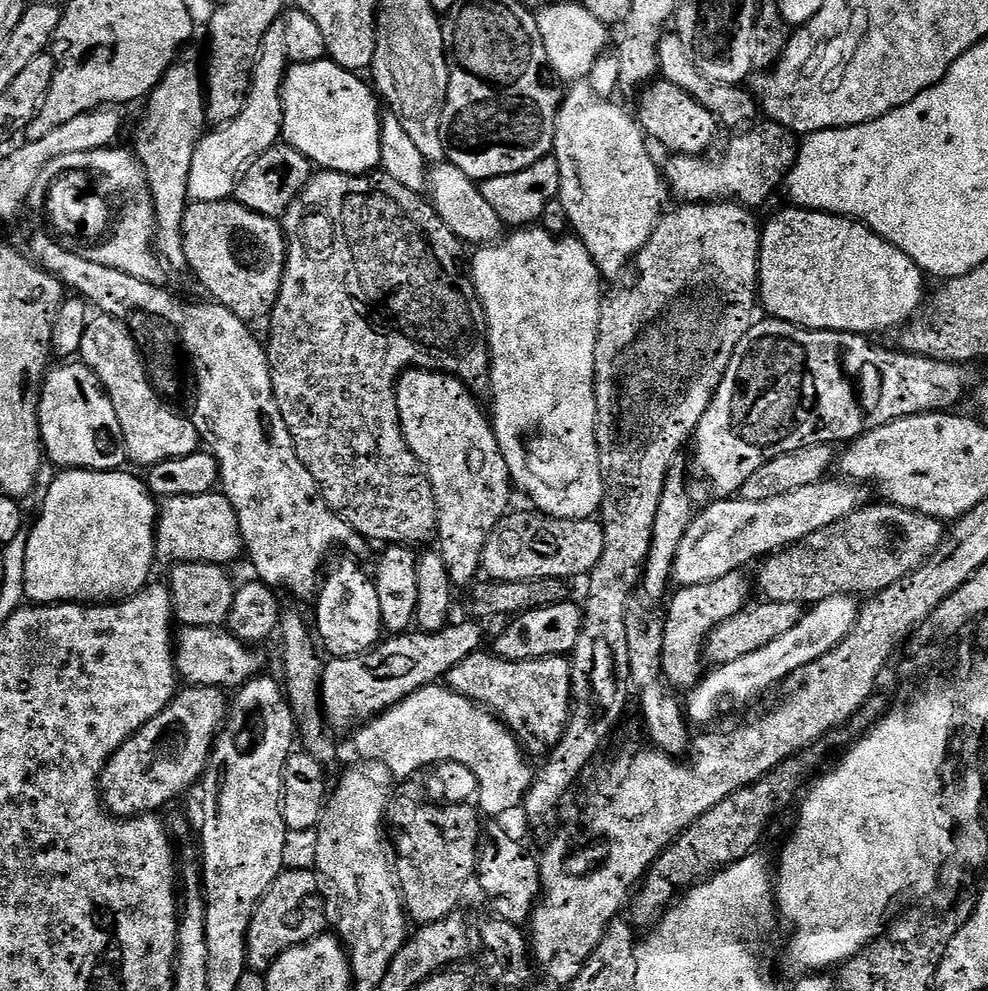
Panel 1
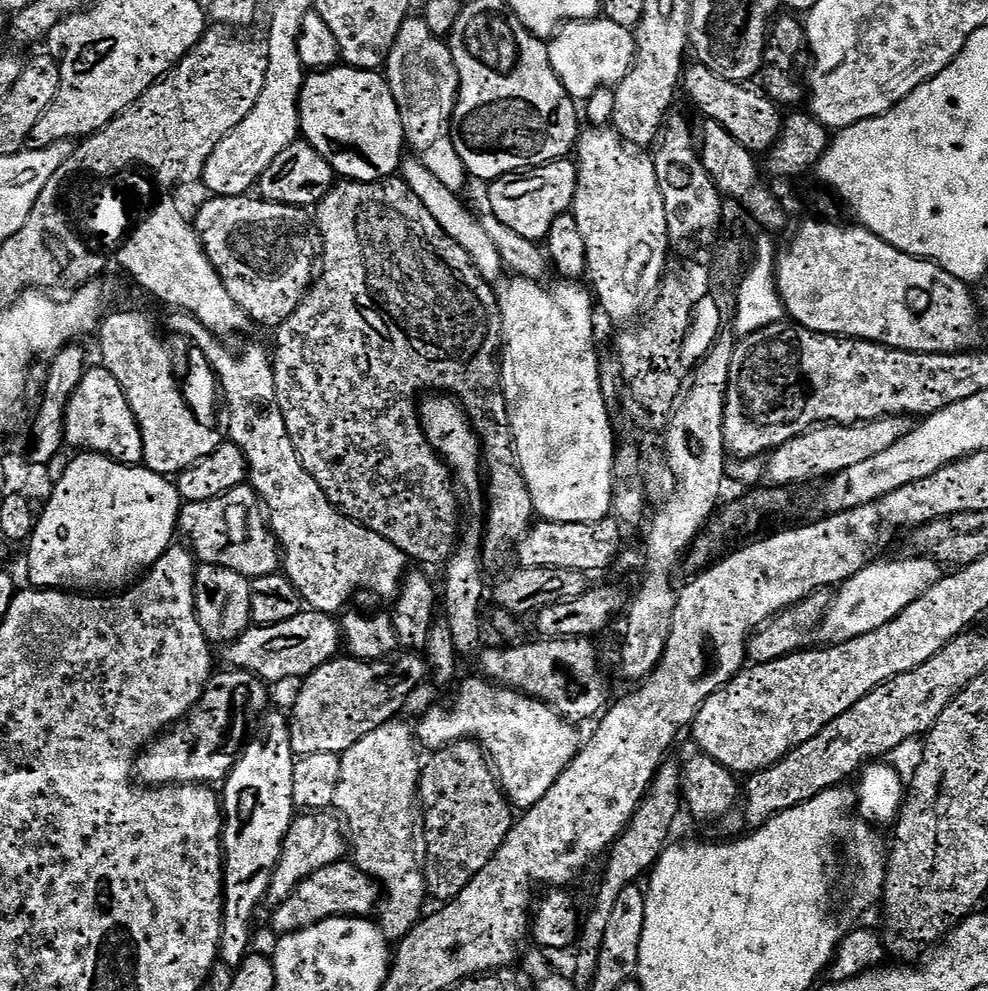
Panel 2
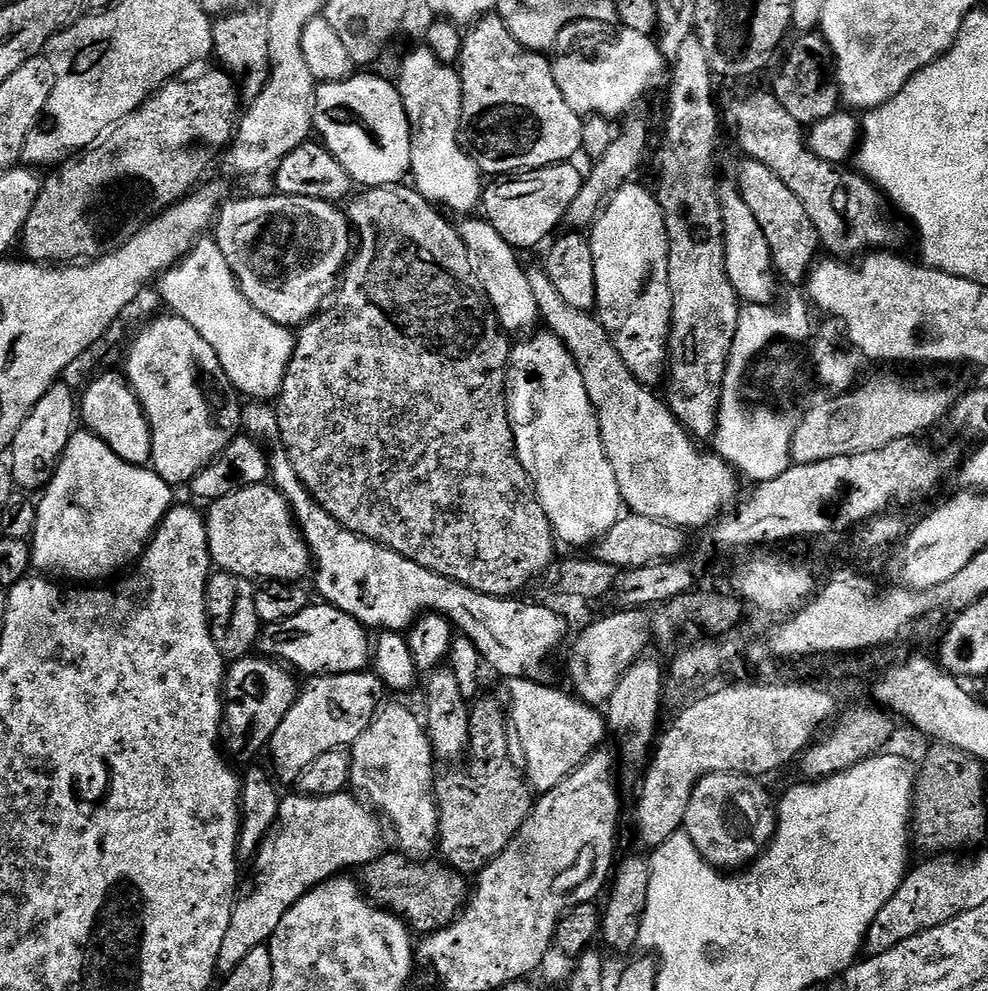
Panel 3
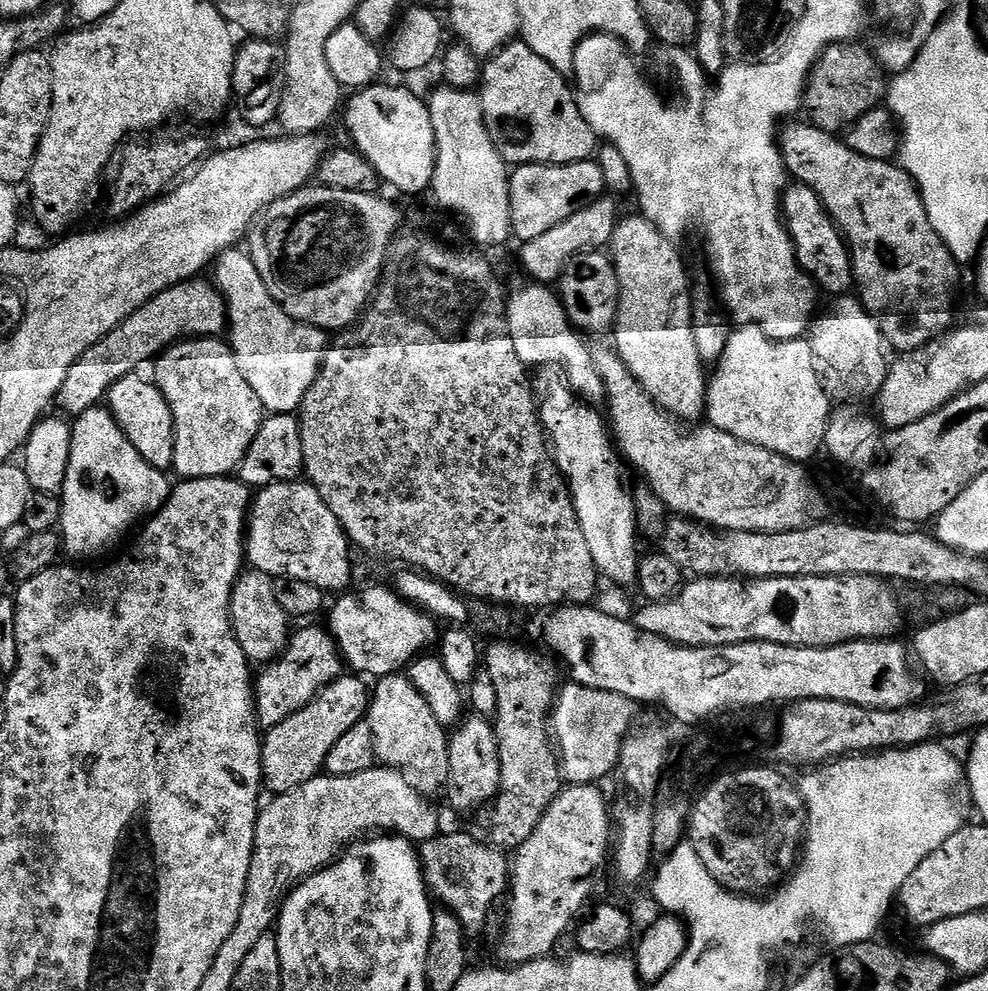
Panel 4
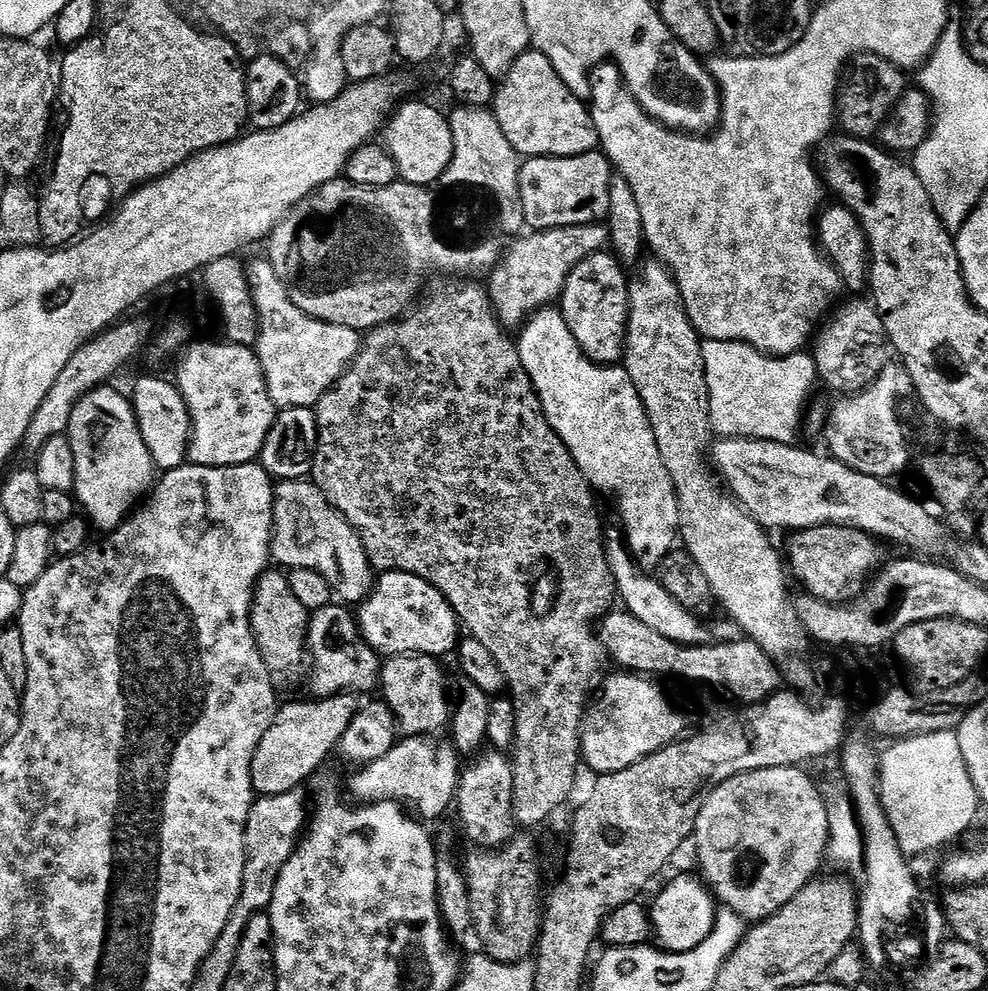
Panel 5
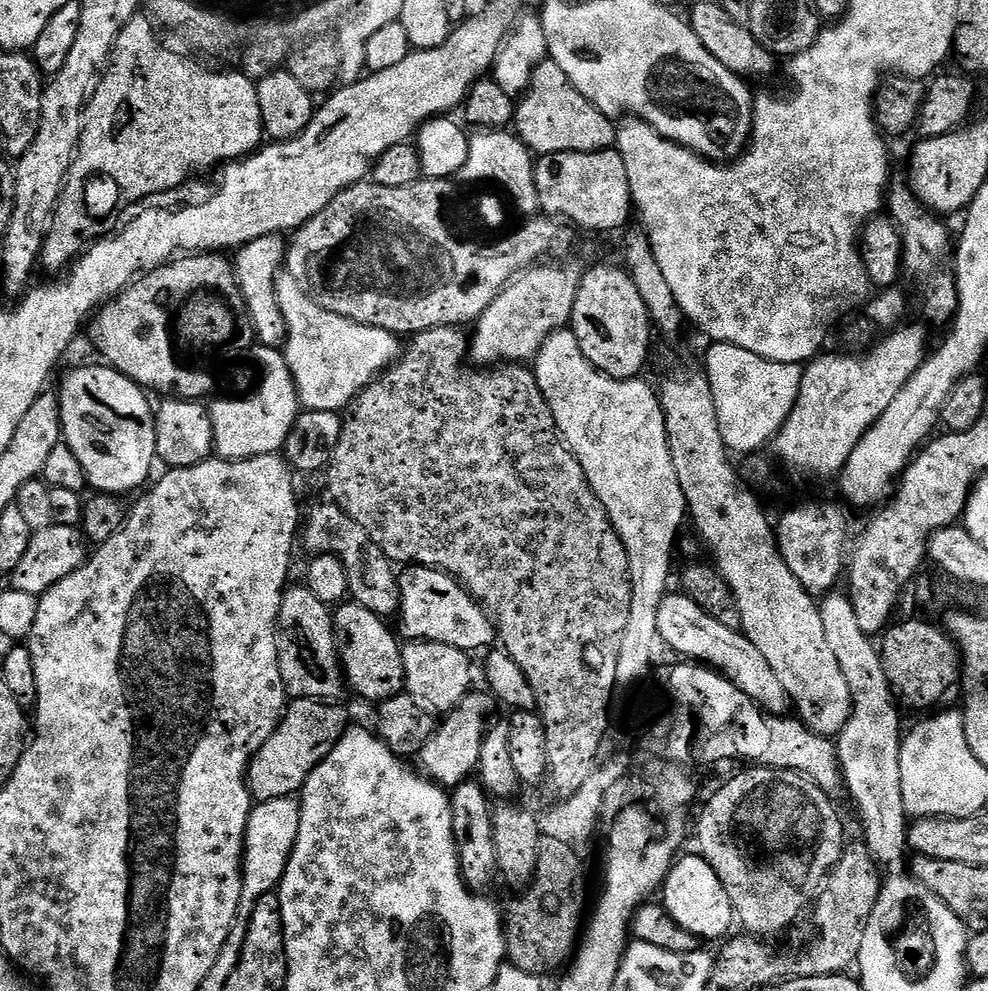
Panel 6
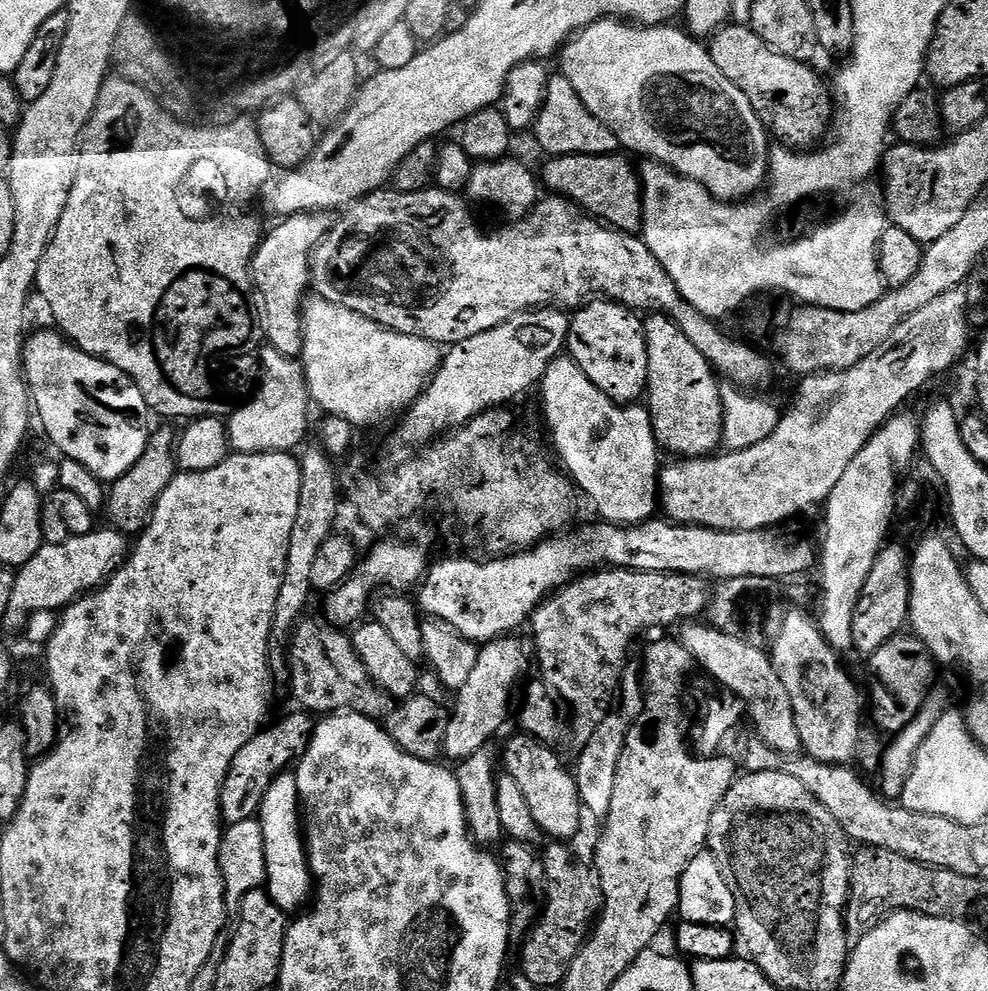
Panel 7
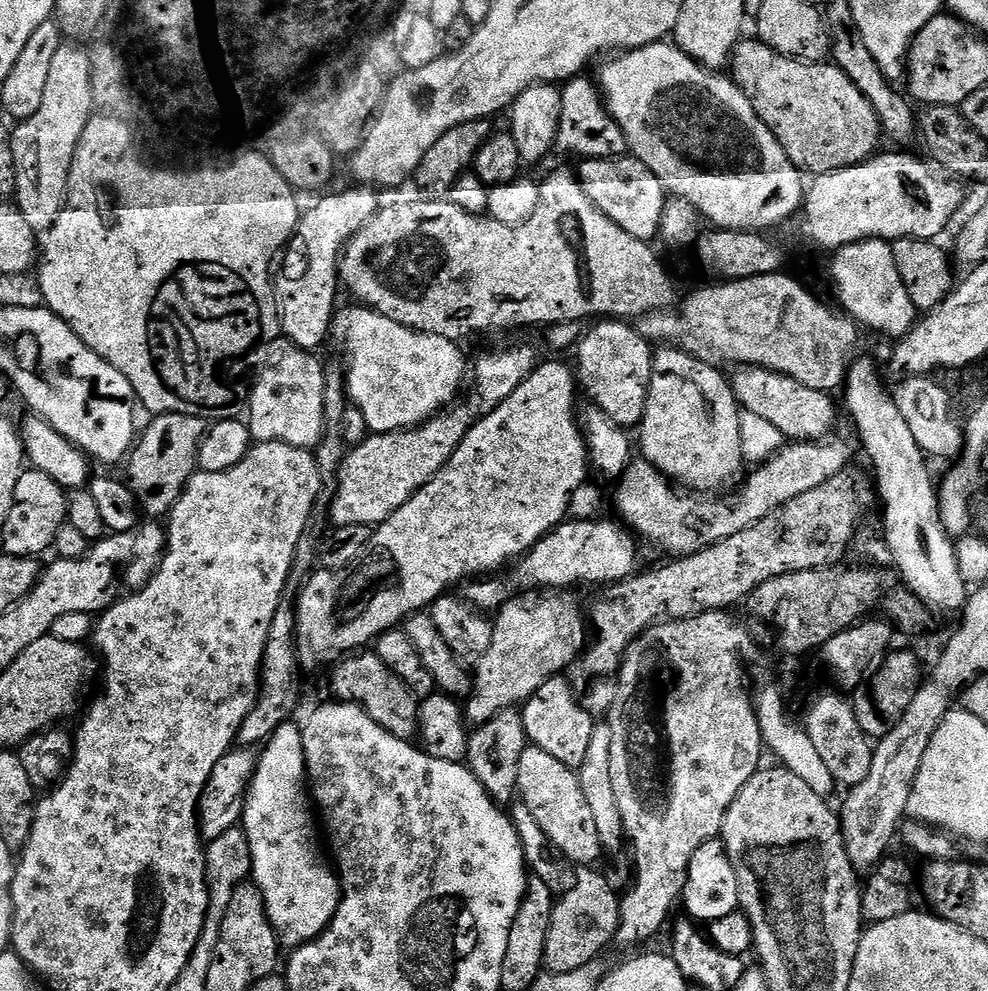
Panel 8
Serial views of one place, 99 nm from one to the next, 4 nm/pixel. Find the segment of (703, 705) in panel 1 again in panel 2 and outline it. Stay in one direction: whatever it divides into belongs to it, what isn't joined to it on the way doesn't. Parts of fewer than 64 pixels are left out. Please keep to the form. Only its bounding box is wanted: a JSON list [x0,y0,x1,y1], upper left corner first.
[818,558,942,646]

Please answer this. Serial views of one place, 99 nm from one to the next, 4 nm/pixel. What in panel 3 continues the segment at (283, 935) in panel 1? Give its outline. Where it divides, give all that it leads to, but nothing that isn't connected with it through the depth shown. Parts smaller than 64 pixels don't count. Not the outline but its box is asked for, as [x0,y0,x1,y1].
[362,854,470,934]

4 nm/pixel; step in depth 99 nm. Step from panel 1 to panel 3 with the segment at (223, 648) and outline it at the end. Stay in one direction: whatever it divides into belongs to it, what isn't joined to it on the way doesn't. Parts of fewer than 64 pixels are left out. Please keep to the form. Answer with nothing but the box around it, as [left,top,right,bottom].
[262,602,374,677]

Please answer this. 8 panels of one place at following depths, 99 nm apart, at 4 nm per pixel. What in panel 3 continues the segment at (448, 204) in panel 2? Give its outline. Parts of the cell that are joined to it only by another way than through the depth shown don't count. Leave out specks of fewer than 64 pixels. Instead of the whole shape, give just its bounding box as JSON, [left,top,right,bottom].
[459,218,542,334]

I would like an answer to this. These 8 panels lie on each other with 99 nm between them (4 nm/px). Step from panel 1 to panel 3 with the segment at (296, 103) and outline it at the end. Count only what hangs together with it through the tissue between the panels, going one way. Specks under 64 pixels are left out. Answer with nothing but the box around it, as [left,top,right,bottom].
[314,74,414,189]

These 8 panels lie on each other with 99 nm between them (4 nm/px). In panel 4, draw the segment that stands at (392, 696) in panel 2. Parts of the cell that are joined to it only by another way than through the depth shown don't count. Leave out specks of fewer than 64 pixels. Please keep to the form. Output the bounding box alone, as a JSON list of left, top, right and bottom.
[267,674,370,791]

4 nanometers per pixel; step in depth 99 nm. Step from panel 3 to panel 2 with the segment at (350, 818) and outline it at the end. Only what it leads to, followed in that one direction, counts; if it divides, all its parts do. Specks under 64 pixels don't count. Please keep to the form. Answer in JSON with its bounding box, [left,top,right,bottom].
[267,811,346,906]

